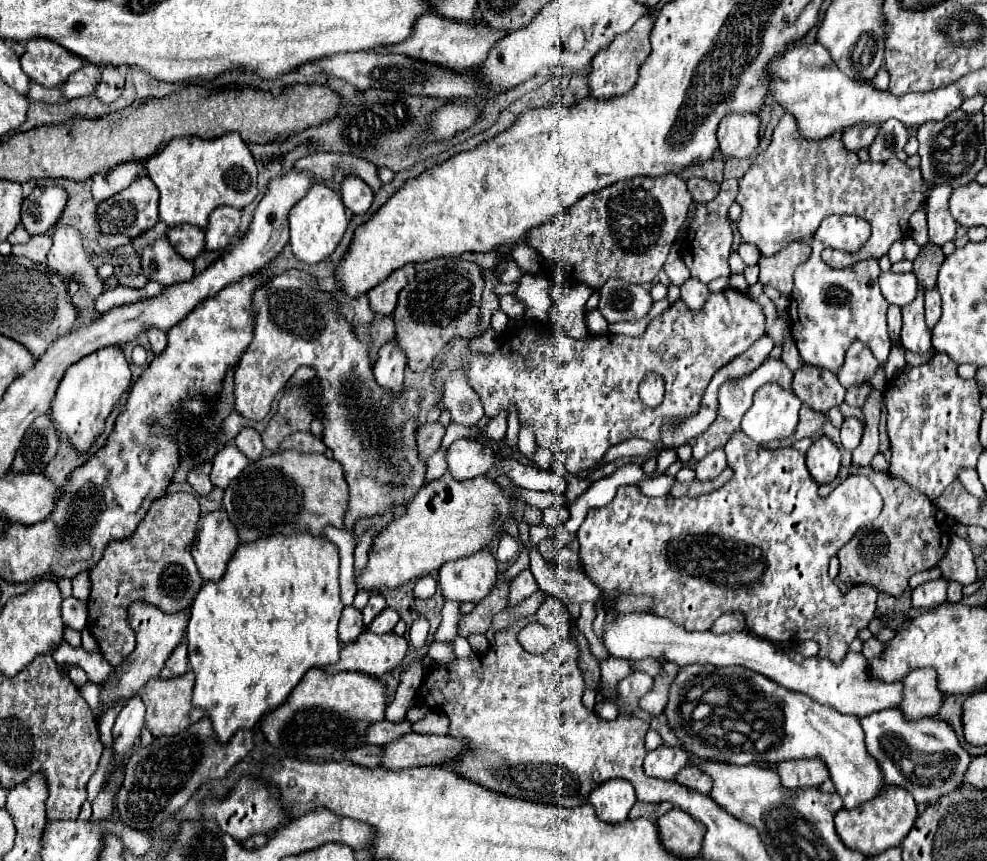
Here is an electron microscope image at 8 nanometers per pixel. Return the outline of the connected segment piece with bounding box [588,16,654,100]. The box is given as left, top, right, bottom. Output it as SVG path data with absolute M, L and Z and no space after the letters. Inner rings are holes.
M644 16L644 20L638 20L628 32L614 38L614 42L608 46L608 50L598 52L596 60L592 60L592 70L588 74L588 88L590 96L598 100L608 100L614 96L626 94L630 88L634 88L638 80L638 70L642 62L650 56L650 32L654 26L652 16Z

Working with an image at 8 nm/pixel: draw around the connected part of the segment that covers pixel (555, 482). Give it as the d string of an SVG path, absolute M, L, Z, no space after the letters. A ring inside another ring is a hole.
M504 460L504 470L506 470L506 476L510 476L510 480L520 488L544 490L544 492L546 490L566 492L568 490L568 482L560 478L558 474L554 474L552 470L536 470L516 460Z

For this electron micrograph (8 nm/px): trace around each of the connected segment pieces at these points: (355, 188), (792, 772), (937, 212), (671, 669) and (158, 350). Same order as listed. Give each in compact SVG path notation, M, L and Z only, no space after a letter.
M348 176L348 180L344 180L340 196L344 200L344 206L352 214L364 214L372 206L372 200L374 200L374 192L358 176Z
M788 760L778 764L780 780L786 788L816 788L828 780L828 768L822 760Z
M936 188L930 192L926 210L928 210L928 234L932 244L946 244L954 240L956 234L956 222L948 210L952 188Z
M664 662L664 664L662 664L660 676L654 678L652 688L640 698L640 708L642 708L644 712L648 712L650 716L662 714L664 704L666 704L666 700L668 700L668 684L672 684L674 674L676 674L678 670L680 670L678 664L672 664L672 662Z
M148 330L148 340L150 340L150 346L154 350L154 354L162 354L166 344L168 344L168 338L166 338L166 332L160 332L160 330Z

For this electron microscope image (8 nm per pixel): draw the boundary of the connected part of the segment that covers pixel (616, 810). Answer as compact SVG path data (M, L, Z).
M616 778L596 788L588 800L596 808L596 814L600 820L618 824L628 818L628 812L636 804L636 794L628 780Z

